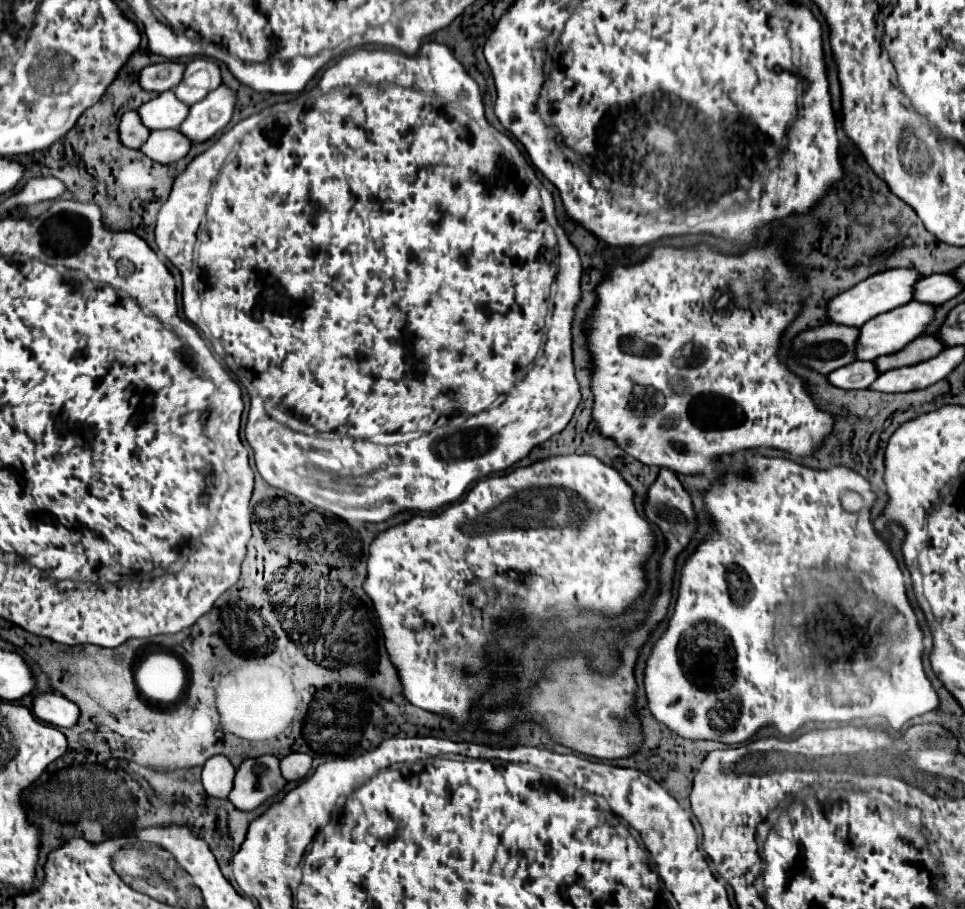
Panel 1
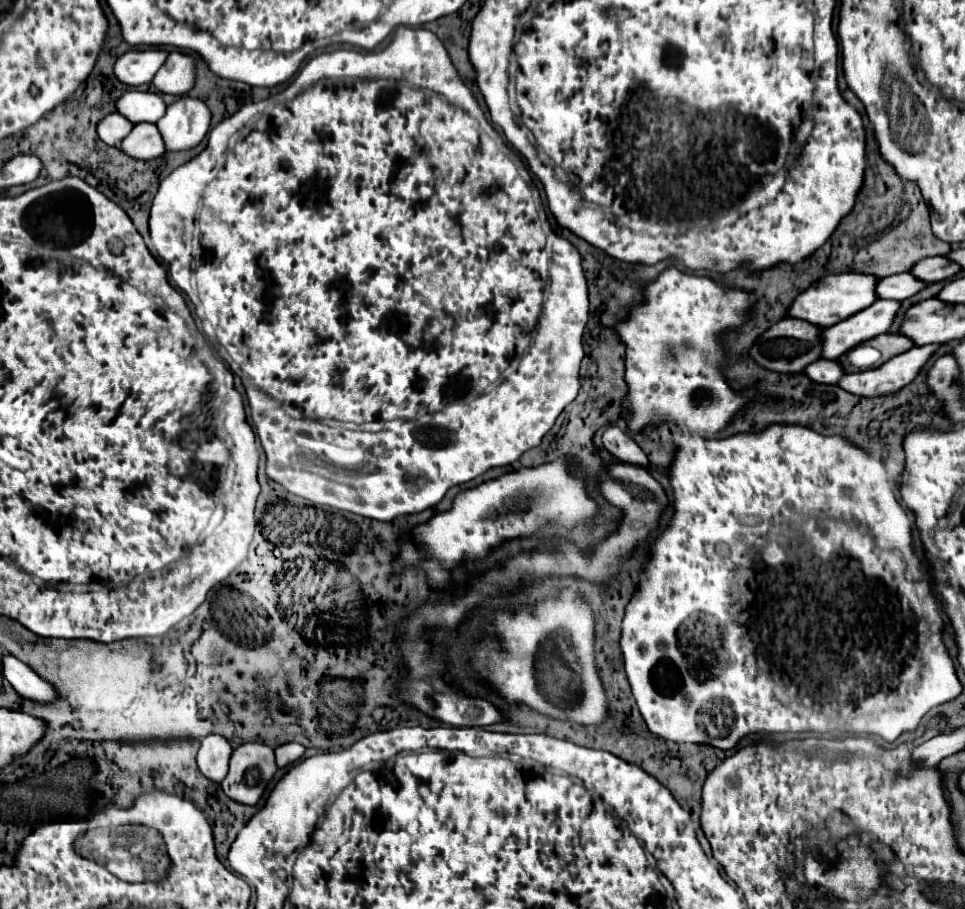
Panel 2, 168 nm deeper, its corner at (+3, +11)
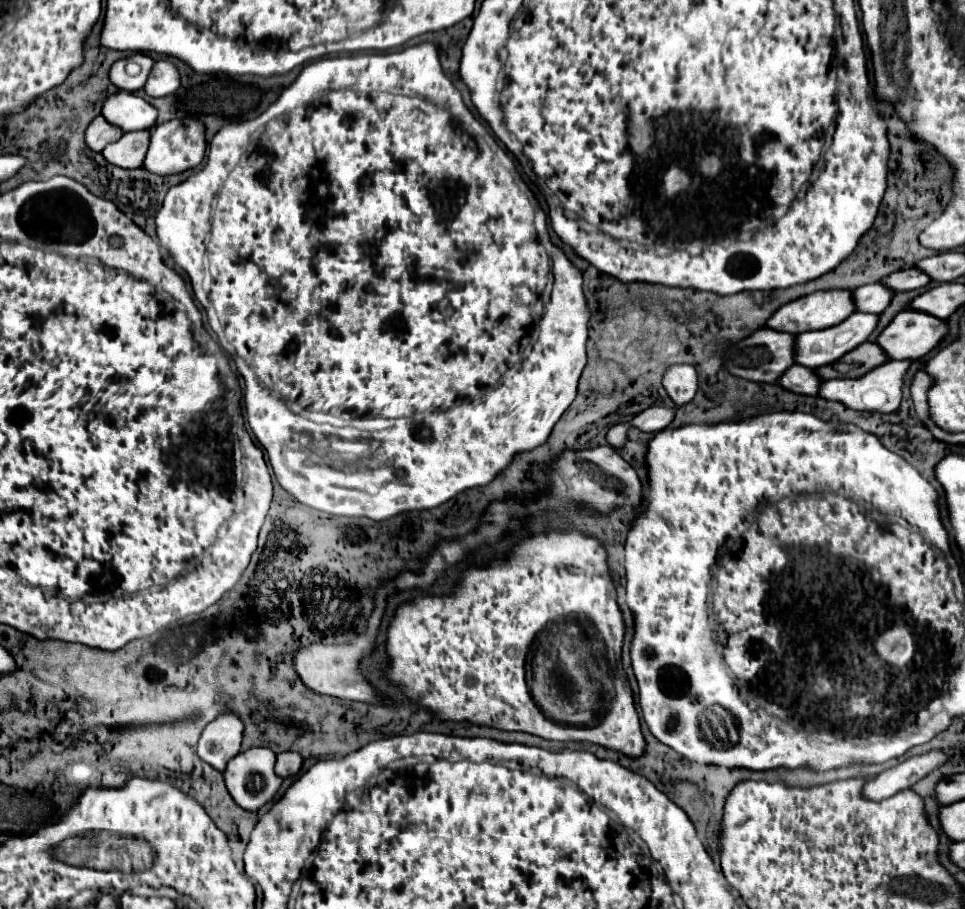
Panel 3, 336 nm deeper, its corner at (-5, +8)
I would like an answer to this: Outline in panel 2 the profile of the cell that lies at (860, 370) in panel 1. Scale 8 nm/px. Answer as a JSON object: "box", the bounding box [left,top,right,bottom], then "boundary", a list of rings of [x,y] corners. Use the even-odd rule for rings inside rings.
{"box":[803,361,843,383],"boundary":[[[813,361],[811,365],[807,365],[807,369],[803,369],[803,375],[809,377],[815,383],[835,383],[841,375],[843,375],[843,367],[837,361]]]}

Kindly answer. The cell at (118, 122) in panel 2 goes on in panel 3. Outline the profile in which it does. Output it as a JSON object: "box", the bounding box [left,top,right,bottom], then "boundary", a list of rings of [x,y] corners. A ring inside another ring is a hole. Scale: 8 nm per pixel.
{"box":[85,116,125,152],"boundary":[[[97,116],[87,132],[85,132],[85,138],[87,138],[87,146],[95,152],[103,152],[103,148],[107,148],[111,142],[117,142],[125,132],[119,128],[119,126],[111,126],[107,124],[107,120],[103,120],[103,116]]]}

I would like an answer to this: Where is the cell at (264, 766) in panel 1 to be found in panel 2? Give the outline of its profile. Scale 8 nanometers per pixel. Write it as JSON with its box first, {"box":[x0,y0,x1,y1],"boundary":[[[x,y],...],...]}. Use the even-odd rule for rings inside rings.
{"box":[221,743,277,805],"boundary":[[[263,743],[237,747],[229,761],[229,773],[221,781],[227,797],[243,805],[255,805],[277,771],[273,749]]]}

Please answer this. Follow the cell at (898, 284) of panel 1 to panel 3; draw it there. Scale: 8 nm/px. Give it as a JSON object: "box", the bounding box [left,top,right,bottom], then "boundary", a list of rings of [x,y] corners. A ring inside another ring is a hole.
{"box":[767,288,855,334],"boundary":[[[833,288],[833,290],[823,290],[823,292],[813,292],[809,296],[801,296],[799,300],[793,300],[785,304],[783,308],[779,308],[779,312],[775,312],[775,316],[767,320],[767,328],[799,334],[807,330],[823,330],[823,328],[841,324],[843,320],[847,320],[847,316],[855,312],[855,304],[851,304],[851,292],[853,290],[847,290],[847,288]]]}

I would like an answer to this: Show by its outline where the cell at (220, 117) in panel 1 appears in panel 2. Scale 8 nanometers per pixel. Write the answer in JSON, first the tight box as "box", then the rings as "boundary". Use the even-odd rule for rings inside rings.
{"box":[155,99,211,153],"boundary":[[[177,99],[155,123],[167,153],[189,151],[197,147],[209,131],[211,113],[199,99]]]}

